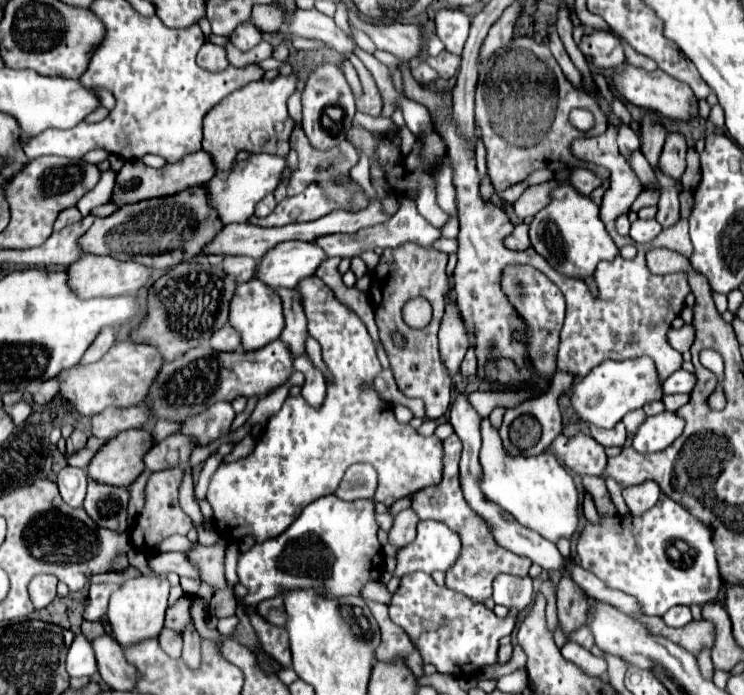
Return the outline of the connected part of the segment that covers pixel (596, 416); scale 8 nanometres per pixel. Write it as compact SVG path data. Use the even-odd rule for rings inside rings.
M638 357L630 361L604 361L600 367L594 367L586 377L576 381L574 393L570 397L570 407L578 413L580 421L610 429L626 413L640 409L656 399L662 399L662 383L656 365L648 357Z

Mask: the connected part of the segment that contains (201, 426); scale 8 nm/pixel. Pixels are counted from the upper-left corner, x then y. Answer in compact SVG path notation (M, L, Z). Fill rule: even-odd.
M214 403L200 415L182 421L182 433L196 437L198 443L206 447L230 433L230 425L234 417L236 413L230 403Z

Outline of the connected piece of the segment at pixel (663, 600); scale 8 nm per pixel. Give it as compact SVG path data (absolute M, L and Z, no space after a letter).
M660 493L658 503L640 513L598 515L598 523L586 521L578 537L580 565L592 571L608 587L634 597L644 615L664 615L674 605L704 605L722 587L712 533L684 507Z

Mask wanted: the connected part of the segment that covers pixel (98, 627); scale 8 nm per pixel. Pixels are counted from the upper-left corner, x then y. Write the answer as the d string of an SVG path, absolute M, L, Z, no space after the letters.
M84 621L84 623L82 623L82 633L88 635L88 639L96 639L96 637L100 637L104 631L106 631L106 629L104 629L104 625L102 625L100 621Z

